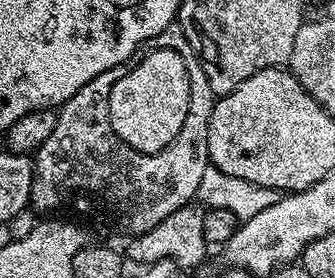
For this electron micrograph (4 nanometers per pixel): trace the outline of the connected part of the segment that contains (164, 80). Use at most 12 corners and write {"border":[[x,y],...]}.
{"border":[[153,49],[111,87],[111,127],[160,154],[190,120],[193,85]]}

